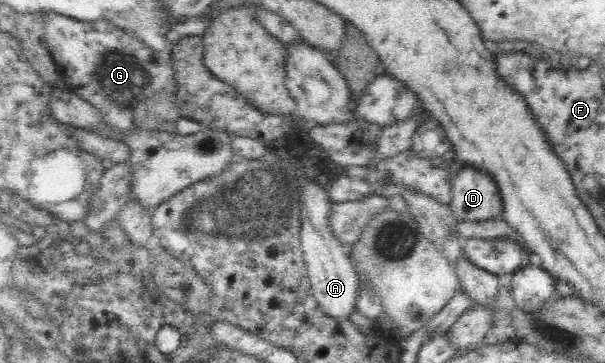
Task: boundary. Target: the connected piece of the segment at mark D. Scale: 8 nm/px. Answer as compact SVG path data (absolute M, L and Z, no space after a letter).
M457 165L451 189L450 208L458 223L466 228L474 221L501 218L503 215L503 201L492 177L484 171L477 171L472 165Z

